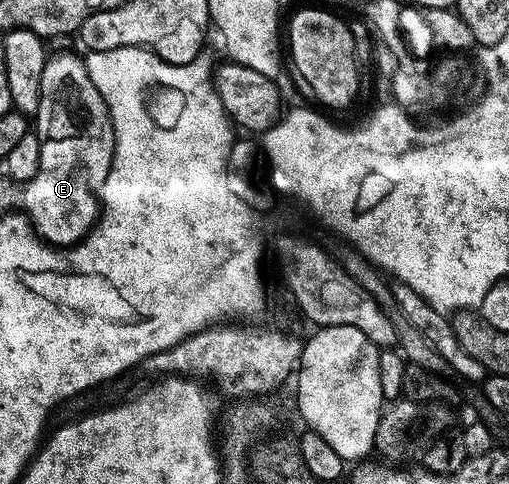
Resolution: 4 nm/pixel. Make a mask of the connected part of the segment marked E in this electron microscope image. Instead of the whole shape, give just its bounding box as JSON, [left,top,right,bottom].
[23,55,116,249]

